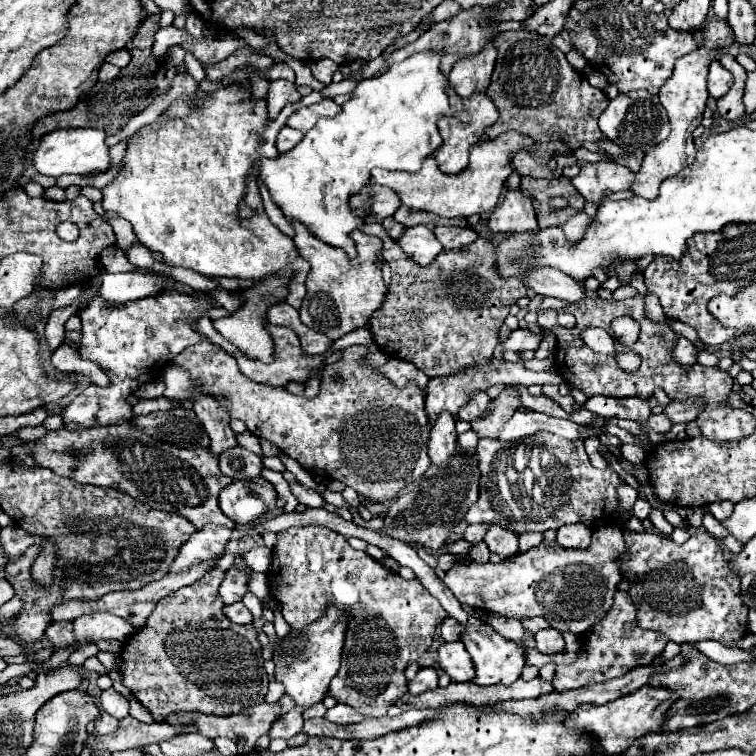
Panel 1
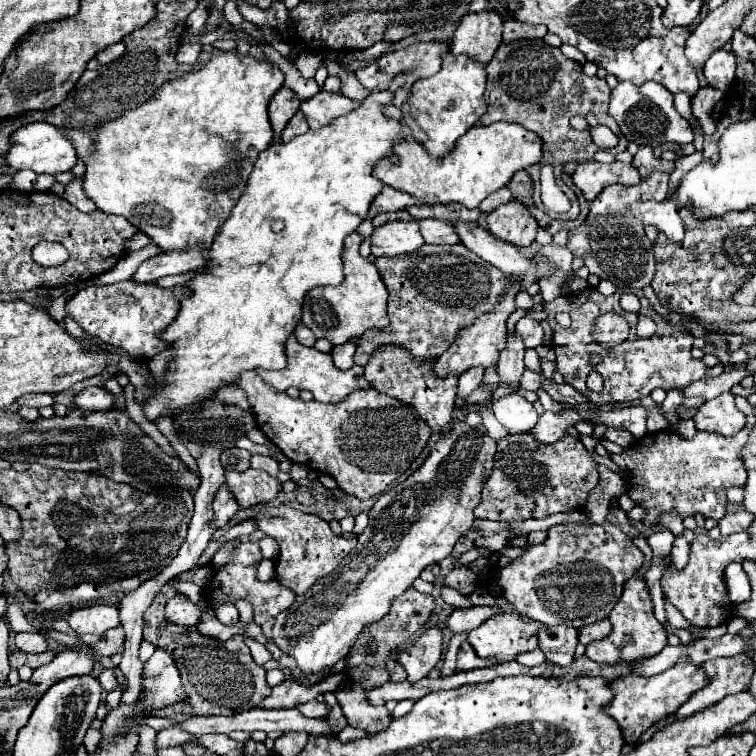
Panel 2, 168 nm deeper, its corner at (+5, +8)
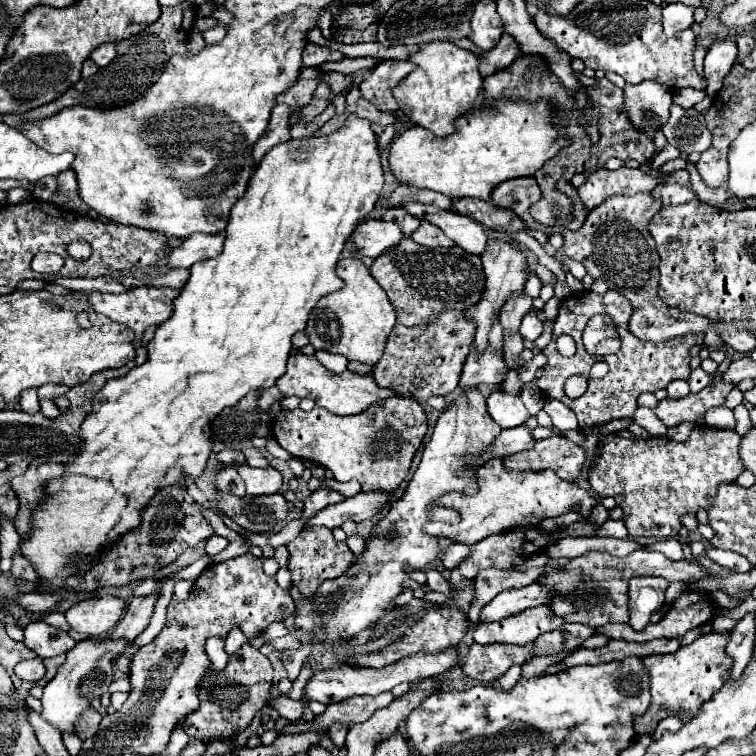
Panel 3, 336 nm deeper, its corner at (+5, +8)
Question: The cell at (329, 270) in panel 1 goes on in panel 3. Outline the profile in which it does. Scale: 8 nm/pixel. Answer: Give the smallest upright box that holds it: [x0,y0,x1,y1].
[307,259,395,365]

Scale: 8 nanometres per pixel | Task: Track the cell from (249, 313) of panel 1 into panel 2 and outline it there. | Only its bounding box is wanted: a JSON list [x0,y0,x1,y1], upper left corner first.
[143,73,409,421]

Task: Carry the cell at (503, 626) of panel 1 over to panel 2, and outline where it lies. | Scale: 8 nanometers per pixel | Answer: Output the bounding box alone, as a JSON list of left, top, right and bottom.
[517,647,545,666]

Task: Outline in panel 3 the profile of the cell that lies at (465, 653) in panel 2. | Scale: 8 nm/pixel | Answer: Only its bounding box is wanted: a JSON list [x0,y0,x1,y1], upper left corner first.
[463,643,535,681]

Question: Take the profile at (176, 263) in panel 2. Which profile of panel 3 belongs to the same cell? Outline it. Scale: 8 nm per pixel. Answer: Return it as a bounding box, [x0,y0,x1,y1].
[169,231,225,269]

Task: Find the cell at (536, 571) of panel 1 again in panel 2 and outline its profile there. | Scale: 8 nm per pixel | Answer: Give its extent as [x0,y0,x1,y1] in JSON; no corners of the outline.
[487,521,643,629]

